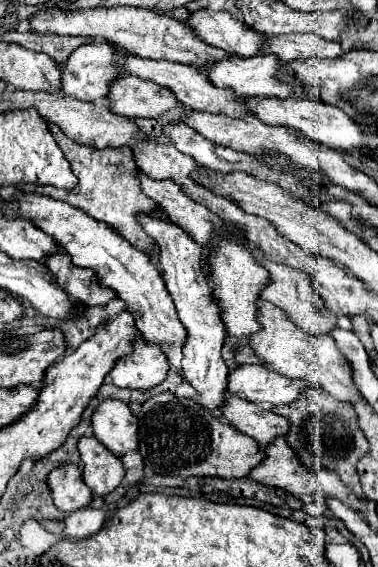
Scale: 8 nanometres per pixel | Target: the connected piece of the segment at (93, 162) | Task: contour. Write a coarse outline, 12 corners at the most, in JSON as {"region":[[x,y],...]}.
{"region":[[50,125],[78,185],[34,185],[156,253],[136,211],[160,211],[136,183],[130,147],[80,145]]}

